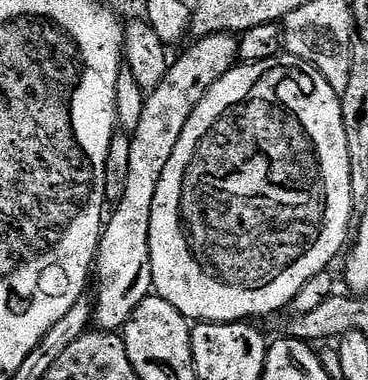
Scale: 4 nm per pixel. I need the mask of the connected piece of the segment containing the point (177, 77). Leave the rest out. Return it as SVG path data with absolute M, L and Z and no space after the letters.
M230 32L209 33L198 40L192 49L185 50L176 61L174 58L170 62L162 83L146 94L140 122L129 137L131 150L127 153L127 186L123 189L123 198L115 214L106 218L103 236L99 239L99 252L93 262L97 277L99 273L95 321L103 331L122 330L135 308L152 292L149 227L159 176L199 100L240 60L240 38Z

